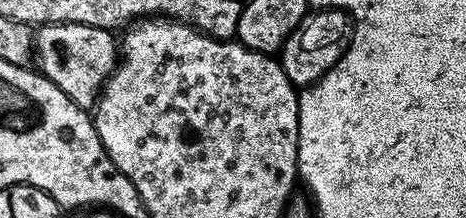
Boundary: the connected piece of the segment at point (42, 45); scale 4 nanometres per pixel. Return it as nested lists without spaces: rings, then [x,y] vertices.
[[[44,24],[36,32],[36,68],[76,106],[93,109],[102,94],[106,79],[114,73],[120,59],[120,44],[115,33],[108,28],[83,24]]]

